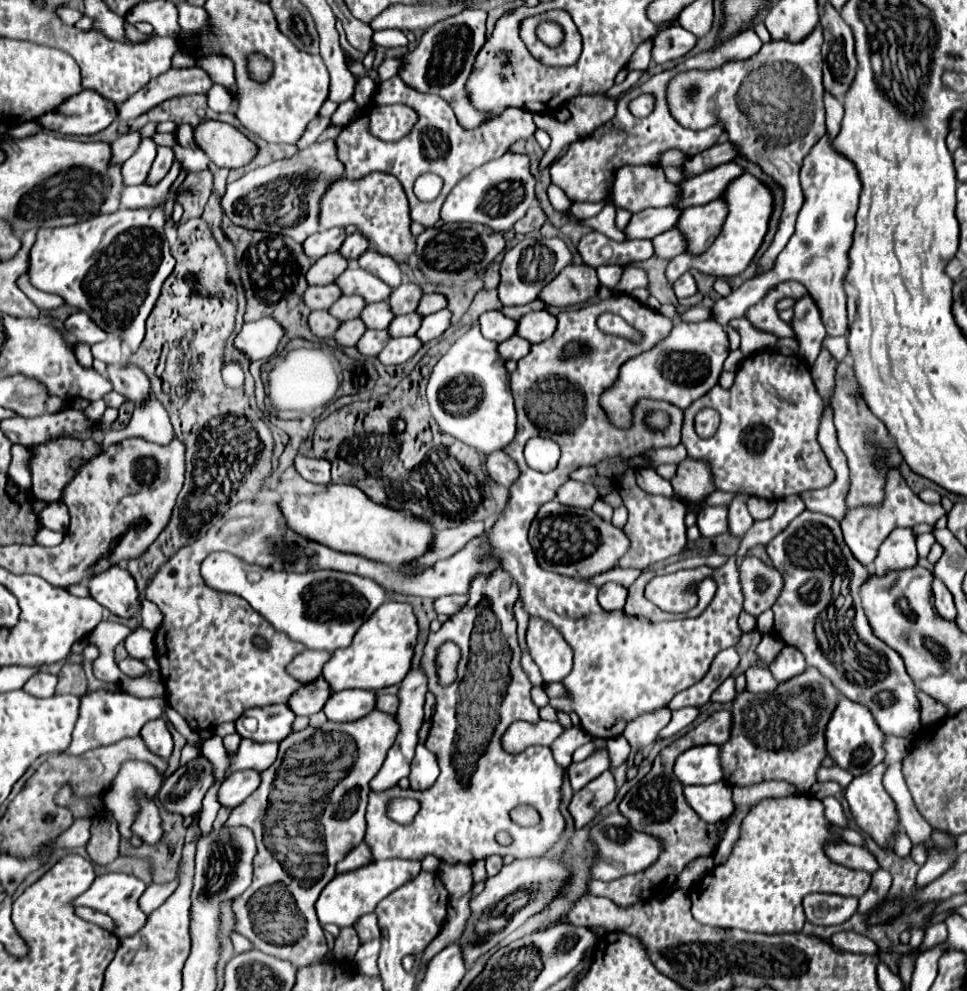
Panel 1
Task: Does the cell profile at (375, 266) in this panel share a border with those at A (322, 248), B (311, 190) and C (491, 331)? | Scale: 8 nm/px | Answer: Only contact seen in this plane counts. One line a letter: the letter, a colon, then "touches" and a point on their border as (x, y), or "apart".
A: apart
B: apart
C: apart

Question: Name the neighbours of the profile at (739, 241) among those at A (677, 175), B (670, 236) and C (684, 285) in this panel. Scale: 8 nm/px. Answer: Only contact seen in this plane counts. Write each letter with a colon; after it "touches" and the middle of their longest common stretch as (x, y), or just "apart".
A: apart
B: touches (677, 255)
C: touches (681, 275)

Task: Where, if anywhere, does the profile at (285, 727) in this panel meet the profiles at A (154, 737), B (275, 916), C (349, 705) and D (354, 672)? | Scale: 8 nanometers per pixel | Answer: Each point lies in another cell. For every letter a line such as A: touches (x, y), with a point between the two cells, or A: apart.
A: apart
B: touches (286, 737)
C: apart
D: apart

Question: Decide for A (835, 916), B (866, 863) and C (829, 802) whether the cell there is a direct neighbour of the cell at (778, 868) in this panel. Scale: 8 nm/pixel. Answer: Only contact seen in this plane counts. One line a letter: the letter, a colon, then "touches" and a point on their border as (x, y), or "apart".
A: touches (822, 892)
B: touches (840, 863)
C: touches (823, 811)

